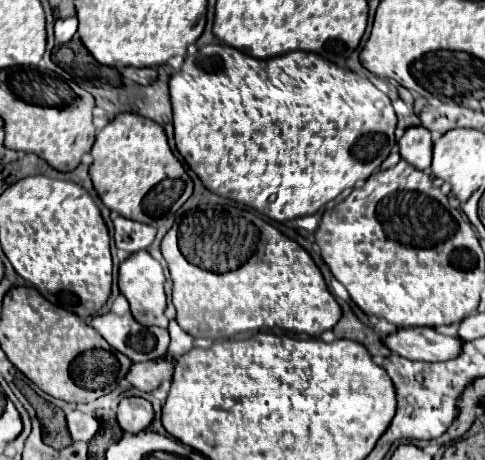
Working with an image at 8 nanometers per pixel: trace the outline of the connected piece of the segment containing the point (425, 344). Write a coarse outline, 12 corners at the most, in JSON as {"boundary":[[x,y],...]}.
{"boundary":[[432,327],[398,329],[384,337],[390,351],[412,361],[460,357],[462,339]]}

